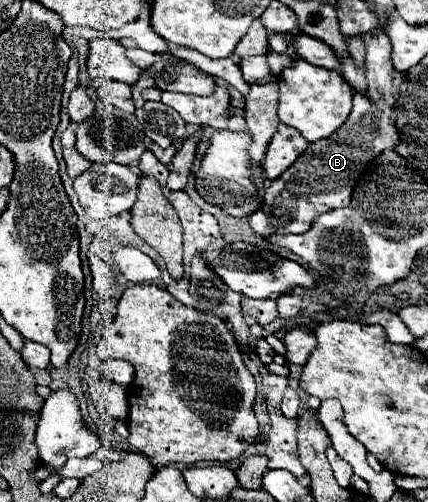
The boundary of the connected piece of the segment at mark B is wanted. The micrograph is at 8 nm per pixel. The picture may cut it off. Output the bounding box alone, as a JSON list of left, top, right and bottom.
[249,30,399,236]

